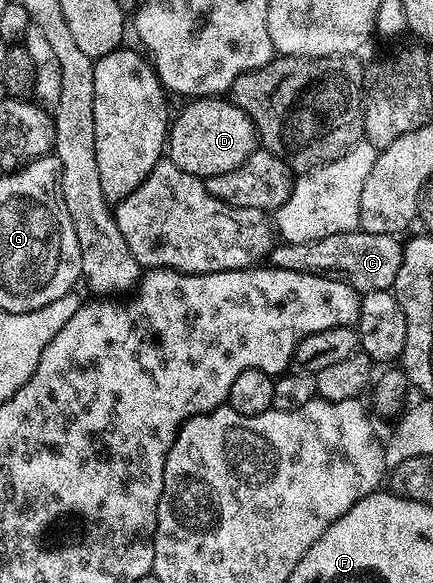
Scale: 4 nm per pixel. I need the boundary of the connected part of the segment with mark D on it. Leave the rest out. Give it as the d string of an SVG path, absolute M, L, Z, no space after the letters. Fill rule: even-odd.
M219 96L197 97L185 105L188 106L177 117L175 114L171 118L166 142L167 160L182 167L182 171L201 179L223 175L226 171L234 171L234 167L242 167L258 148L252 120L231 100Z

